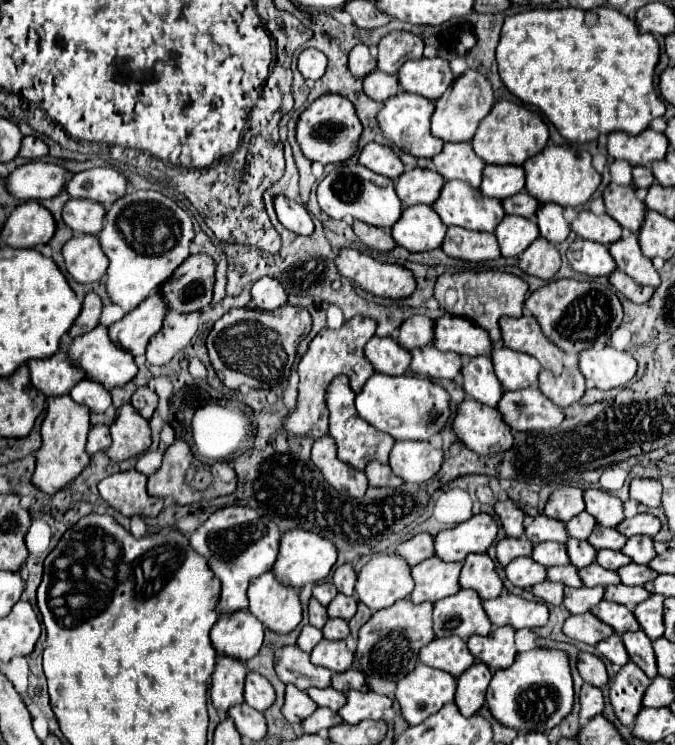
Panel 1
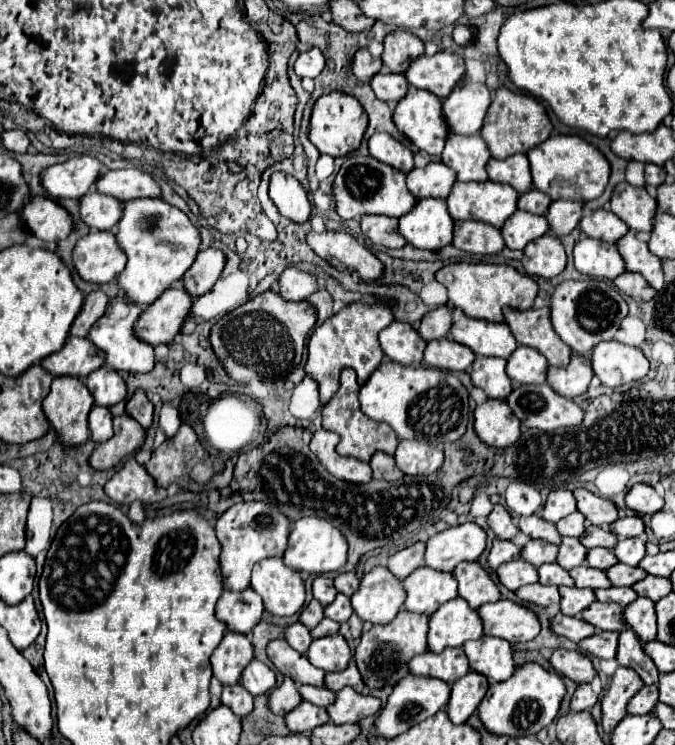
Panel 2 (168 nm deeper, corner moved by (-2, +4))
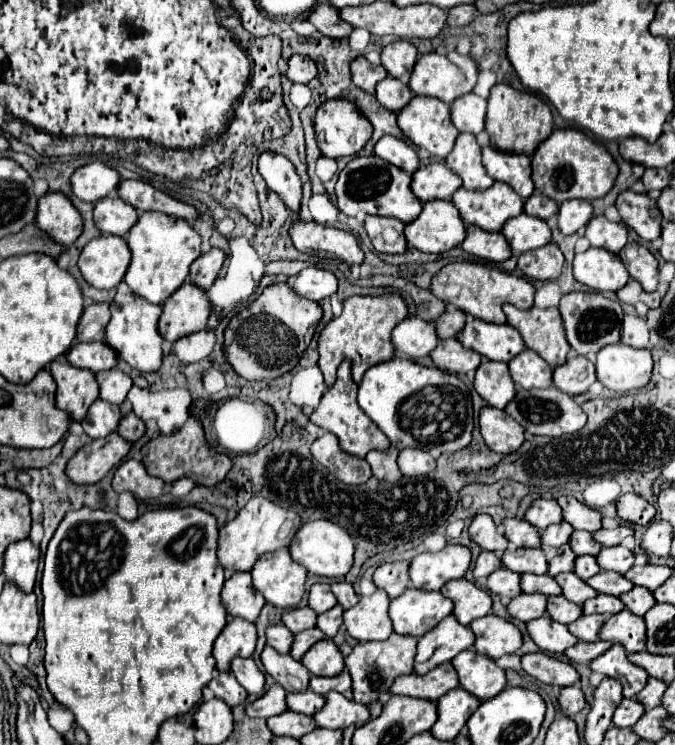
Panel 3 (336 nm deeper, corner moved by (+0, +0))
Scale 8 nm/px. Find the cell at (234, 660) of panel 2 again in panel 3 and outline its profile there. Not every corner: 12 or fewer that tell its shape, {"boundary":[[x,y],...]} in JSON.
{"boundary":[[232,618],[214,642],[216,668],[252,656],[254,624]]}

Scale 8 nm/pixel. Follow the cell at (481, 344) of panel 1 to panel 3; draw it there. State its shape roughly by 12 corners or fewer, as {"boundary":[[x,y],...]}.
{"boundary":[[468,318],[458,340],[510,362],[524,348],[510,324]]}

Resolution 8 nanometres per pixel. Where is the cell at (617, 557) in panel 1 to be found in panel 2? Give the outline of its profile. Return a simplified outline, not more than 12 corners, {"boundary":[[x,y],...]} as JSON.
{"boundary":[[588,550],[586,562],[594,568],[608,570],[618,562],[612,550]]}

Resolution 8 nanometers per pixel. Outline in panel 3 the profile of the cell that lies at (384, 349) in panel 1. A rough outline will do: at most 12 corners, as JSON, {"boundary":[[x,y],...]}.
{"boundary":[[410,316],[394,328],[396,352],[426,358],[440,338],[434,324]]}

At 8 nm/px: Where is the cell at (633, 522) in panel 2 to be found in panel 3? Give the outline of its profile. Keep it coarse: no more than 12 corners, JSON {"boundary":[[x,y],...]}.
{"boundary":[[618,526],[592,534],[600,546],[618,546],[632,528]]}

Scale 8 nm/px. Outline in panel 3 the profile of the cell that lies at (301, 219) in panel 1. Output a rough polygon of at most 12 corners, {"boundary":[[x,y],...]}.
{"boundary":[[262,152],[258,172],[294,212],[302,182],[278,152]]}

